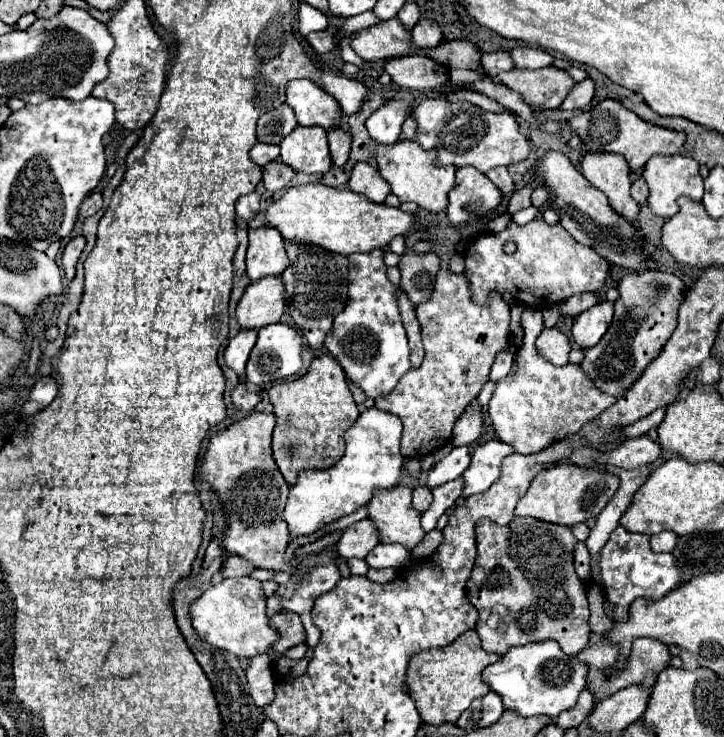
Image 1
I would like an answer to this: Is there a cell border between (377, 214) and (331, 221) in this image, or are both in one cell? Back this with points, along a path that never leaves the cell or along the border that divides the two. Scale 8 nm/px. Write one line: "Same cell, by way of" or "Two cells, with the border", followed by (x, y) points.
Same cell, by way of (358, 207)

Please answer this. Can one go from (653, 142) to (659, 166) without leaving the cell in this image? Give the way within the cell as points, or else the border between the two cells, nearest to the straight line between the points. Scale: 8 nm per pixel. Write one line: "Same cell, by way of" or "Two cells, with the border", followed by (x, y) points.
Two cells, with the border (640, 174), (643, 171), (643, 168), (646, 166), (646, 163), (648, 163), (648, 161), (651, 160), (652, 157), (658, 155), (670, 156), (682, 153)

